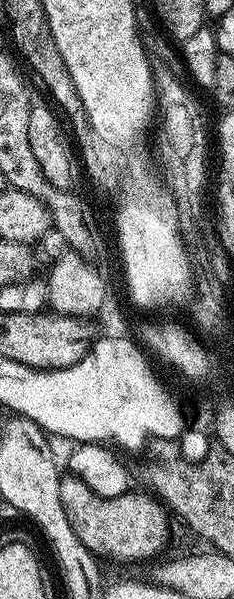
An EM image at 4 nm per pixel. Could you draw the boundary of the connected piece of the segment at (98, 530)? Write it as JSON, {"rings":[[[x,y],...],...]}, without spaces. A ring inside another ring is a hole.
{"rings":[[[63,475],[59,478],[61,507],[81,543],[96,555],[117,557],[121,561],[143,561],[155,557],[167,545],[171,525],[167,522],[167,505],[150,492],[128,491],[116,497],[102,497],[90,489],[80,477]]]}

